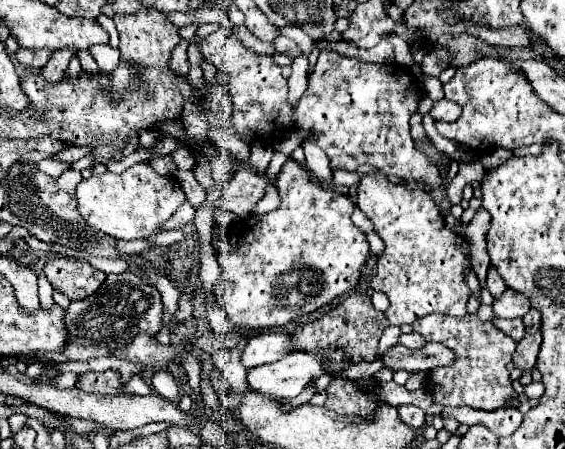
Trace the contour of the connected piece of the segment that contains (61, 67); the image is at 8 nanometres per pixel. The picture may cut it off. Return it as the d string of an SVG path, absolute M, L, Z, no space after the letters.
M53 53L47 65L42 68L44 79L50 83L60 81L69 61L71 61L71 53Z

